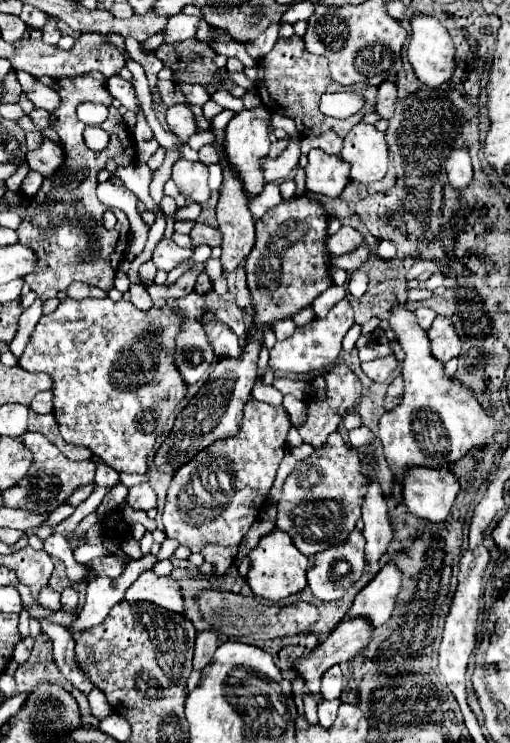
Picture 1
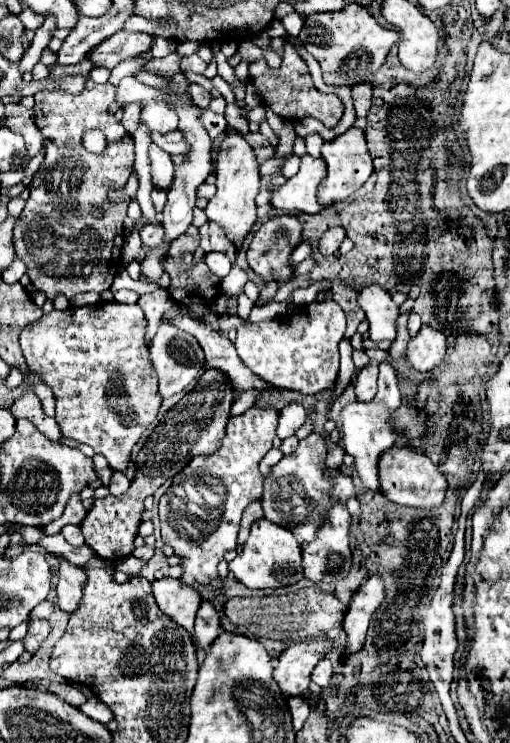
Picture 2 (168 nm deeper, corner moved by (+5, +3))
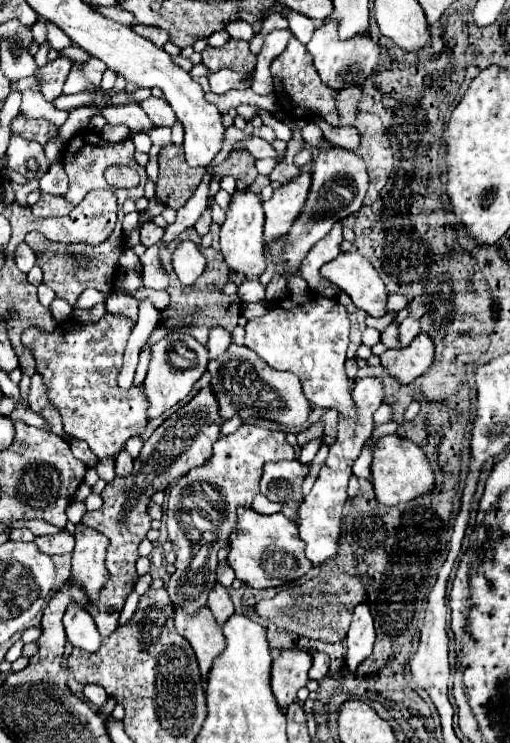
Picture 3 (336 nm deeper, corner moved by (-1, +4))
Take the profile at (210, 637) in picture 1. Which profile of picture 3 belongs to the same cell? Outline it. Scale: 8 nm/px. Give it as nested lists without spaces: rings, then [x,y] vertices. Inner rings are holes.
[[[215,583],[213,591],[209,593],[207,607],[213,611],[213,617],[215,617],[215,621],[217,621],[219,625],[223,625],[223,623],[235,613],[233,603],[231,603],[231,599],[229,599],[229,593],[227,593],[227,589],[225,589],[221,583]]]

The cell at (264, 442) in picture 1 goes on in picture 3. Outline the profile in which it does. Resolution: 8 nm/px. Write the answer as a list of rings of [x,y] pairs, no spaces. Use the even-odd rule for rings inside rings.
[[[243,423],[235,433],[221,437],[213,445],[213,455],[209,461],[205,461],[205,465],[191,469],[185,477],[177,479],[167,499],[167,531],[169,531],[169,541],[173,543],[173,551],[177,555],[177,561],[175,561],[177,571],[171,575],[171,581],[167,587],[173,605],[179,605],[185,613],[195,613],[197,609],[207,605],[207,595],[217,583],[217,573],[215,573],[217,551],[229,545],[229,537],[237,529],[237,509],[249,507],[253,503],[253,497],[259,493],[259,479],[261,479],[263,465],[267,461],[281,461],[281,459],[293,459],[293,457],[295,457],[295,451],[285,441],[283,431],[271,431],[255,423]]]

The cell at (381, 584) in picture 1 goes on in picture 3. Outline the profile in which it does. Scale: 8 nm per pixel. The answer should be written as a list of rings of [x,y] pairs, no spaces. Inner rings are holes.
[[[359,603],[353,613],[353,621],[347,633],[347,653],[345,663],[349,671],[355,671],[357,665],[371,655],[375,641],[375,629],[373,629],[373,617],[367,603]]]

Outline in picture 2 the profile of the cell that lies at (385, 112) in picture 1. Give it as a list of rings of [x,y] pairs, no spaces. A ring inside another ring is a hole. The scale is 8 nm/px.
[[[359,84],[351,88],[351,96],[353,96],[353,106],[355,106],[355,114],[359,118],[365,118],[371,106],[371,84]]]

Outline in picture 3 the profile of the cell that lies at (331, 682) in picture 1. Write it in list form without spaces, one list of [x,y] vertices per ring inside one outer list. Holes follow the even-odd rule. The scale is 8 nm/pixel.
[[[313,651],[313,665],[309,669],[309,677],[315,681],[321,681],[329,673],[329,657],[325,653]]]

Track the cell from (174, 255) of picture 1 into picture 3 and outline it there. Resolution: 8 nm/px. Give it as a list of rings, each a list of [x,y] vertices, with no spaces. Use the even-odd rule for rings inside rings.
[[[149,221],[149,223],[145,223],[145,225],[141,227],[141,243],[143,243],[145,247],[151,247],[151,245],[155,245],[157,241],[161,241],[163,235],[165,235],[165,229],[159,227],[159,225],[155,225],[153,221]]]

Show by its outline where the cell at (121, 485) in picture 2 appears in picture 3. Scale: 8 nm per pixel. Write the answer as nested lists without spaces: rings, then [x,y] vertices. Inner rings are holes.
[[[121,451],[117,455],[117,459],[115,459],[115,473],[117,473],[117,477],[127,477],[131,473],[131,469],[133,469],[133,459],[129,457],[127,451]]]

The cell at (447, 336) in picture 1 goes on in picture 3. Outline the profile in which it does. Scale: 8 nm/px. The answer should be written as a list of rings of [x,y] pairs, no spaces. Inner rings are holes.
[[[419,333],[405,349],[387,349],[381,355],[385,369],[401,383],[413,383],[435,359],[435,345],[427,333]]]

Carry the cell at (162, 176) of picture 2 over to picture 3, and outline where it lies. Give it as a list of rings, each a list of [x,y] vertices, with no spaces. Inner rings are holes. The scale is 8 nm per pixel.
[[[157,127],[149,131],[149,137],[153,137],[153,143],[157,147],[165,147],[171,143],[171,127]]]

